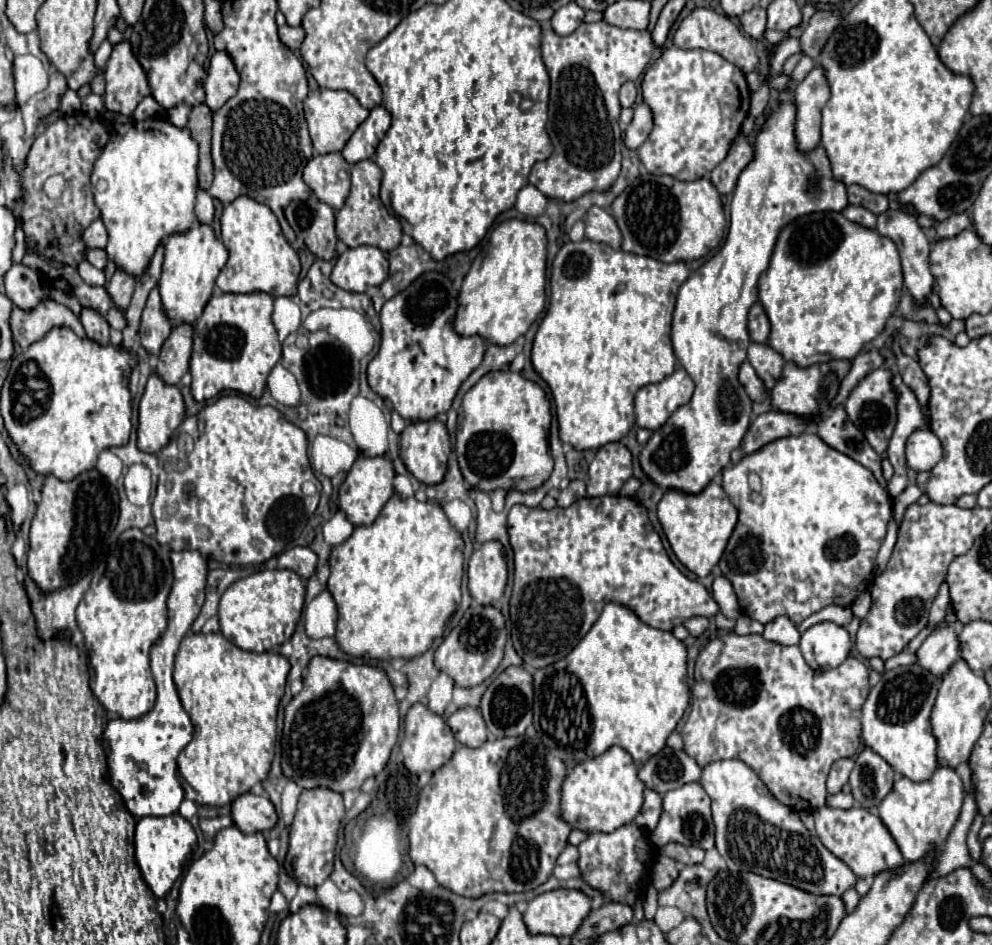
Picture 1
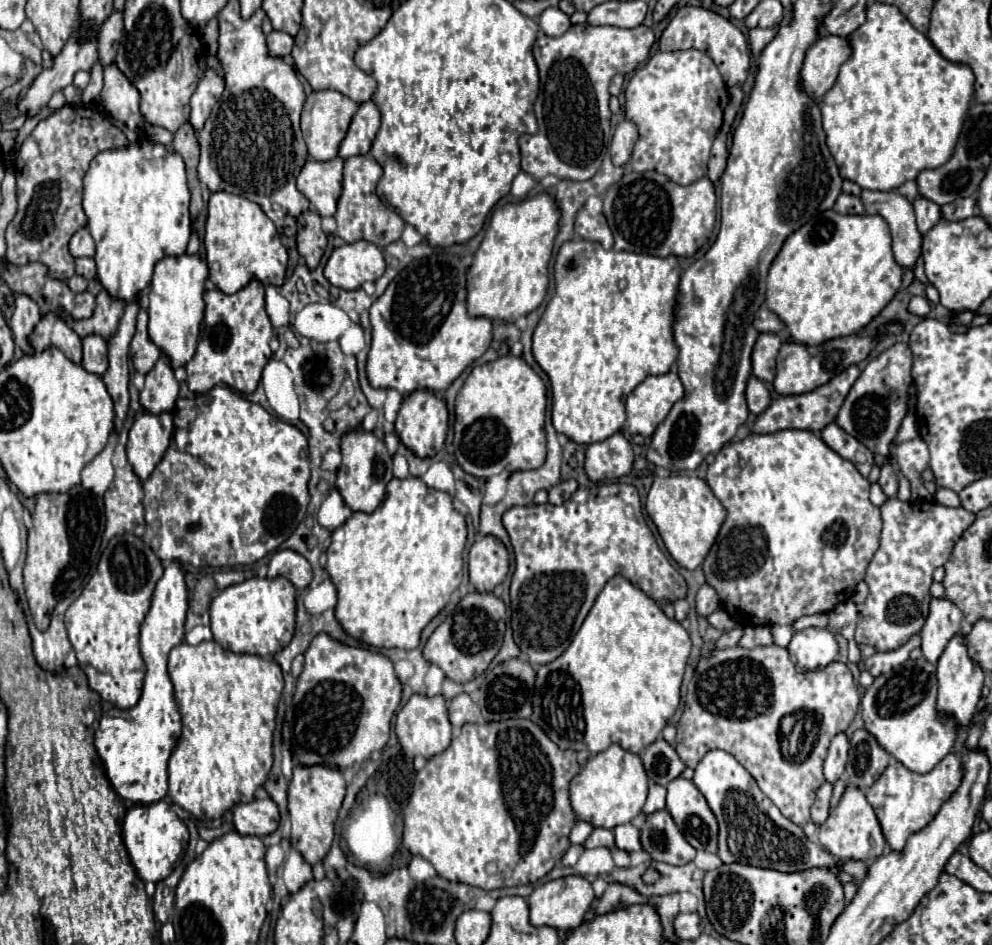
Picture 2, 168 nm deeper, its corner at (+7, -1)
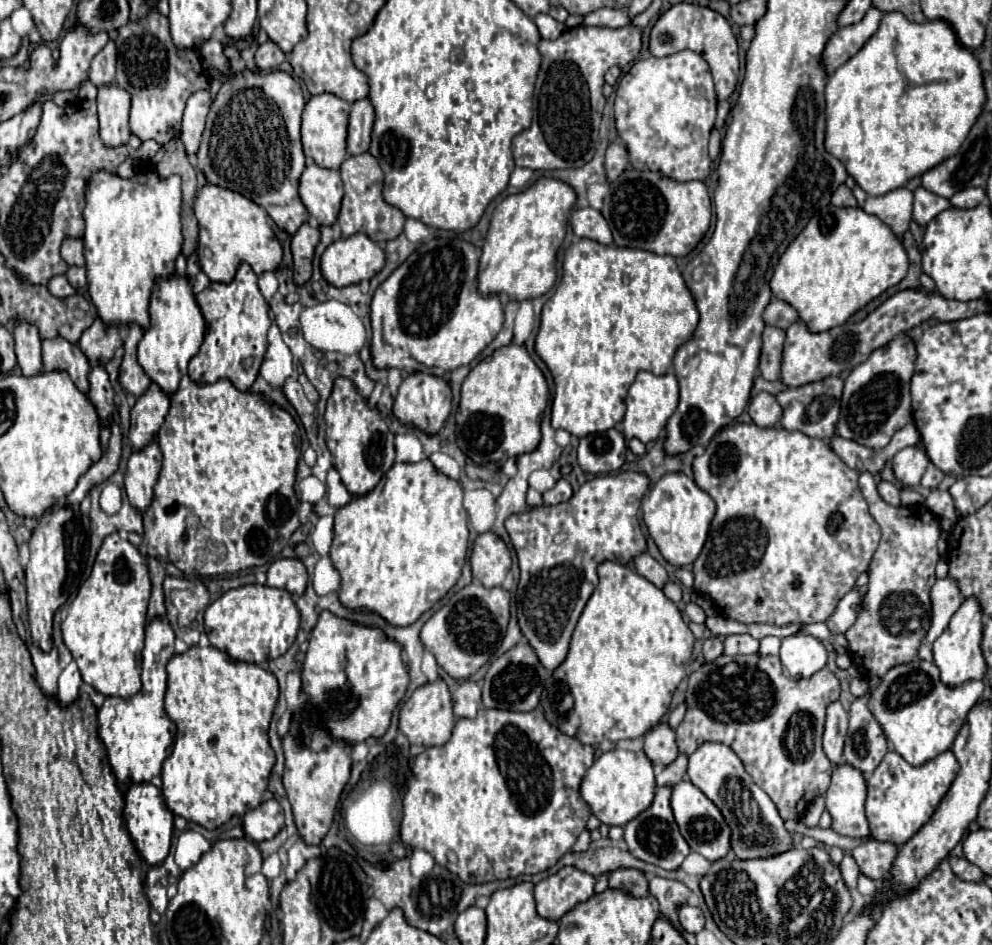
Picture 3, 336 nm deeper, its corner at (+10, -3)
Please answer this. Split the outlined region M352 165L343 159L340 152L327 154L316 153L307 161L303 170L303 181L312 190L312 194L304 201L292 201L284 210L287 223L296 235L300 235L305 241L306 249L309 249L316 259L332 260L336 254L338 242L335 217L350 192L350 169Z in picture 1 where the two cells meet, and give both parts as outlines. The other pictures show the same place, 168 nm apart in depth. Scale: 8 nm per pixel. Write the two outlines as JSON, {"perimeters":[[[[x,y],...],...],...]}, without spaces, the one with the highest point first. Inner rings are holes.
{"perimeters":[[[[340,152],[316,153],[305,165],[303,181],[319,200],[337,211],[350,192],[351,167]]],[[[312,193],[307,200],[292,201],[284,210],[287,223],[305,241],[316,259],[332,260],[338,242],[336,210]]]]}

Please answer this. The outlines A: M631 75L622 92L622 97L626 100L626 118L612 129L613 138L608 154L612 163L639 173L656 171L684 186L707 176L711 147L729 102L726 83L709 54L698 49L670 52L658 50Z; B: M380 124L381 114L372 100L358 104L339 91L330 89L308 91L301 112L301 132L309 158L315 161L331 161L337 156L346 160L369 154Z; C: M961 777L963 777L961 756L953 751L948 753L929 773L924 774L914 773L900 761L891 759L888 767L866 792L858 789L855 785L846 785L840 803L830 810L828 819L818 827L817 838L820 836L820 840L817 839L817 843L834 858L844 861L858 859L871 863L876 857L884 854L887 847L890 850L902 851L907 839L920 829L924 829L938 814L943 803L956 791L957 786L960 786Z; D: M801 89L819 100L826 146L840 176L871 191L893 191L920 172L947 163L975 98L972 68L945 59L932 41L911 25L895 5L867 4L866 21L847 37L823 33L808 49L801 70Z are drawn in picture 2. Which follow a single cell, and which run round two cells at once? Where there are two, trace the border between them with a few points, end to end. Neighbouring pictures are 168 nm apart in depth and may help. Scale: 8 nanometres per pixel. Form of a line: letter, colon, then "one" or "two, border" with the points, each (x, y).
A: two, border (625, 119), (627, 118), (636, 127), (638, 133), (631, 154), (626, 161), (627, 166)
B: two, border (359, 104), (341, 140), (337, 152), (338, 155)
C: two, border (865, 792), (865, 800), (873, 808), (887, 846)
D: two, border (847, 38), (851, 53), (839, 67), (833, 85), (822, 96), (820, 101)

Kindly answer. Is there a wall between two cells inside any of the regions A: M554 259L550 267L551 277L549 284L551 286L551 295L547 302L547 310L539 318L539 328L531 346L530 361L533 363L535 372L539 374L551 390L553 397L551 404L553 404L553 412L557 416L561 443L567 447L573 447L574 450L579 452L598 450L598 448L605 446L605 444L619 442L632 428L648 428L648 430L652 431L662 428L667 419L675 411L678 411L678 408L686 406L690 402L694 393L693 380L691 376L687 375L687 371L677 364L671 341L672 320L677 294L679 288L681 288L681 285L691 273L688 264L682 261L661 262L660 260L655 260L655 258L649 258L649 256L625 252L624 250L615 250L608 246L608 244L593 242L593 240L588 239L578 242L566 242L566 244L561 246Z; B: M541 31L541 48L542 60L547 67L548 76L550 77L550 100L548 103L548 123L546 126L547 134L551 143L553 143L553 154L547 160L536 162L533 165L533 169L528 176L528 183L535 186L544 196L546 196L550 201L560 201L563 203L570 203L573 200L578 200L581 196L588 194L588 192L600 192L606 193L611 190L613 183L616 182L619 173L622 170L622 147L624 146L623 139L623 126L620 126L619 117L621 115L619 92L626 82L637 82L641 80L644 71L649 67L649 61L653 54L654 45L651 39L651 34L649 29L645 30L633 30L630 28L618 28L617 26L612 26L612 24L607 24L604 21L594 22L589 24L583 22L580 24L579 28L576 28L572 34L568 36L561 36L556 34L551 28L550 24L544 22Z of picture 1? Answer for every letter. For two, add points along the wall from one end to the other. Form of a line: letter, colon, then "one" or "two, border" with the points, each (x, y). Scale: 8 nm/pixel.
A: two, border (677, 364), (670, 373), (658, 381), (647, 383), (634, 395), (633, 407), (637, 426)
B: one

